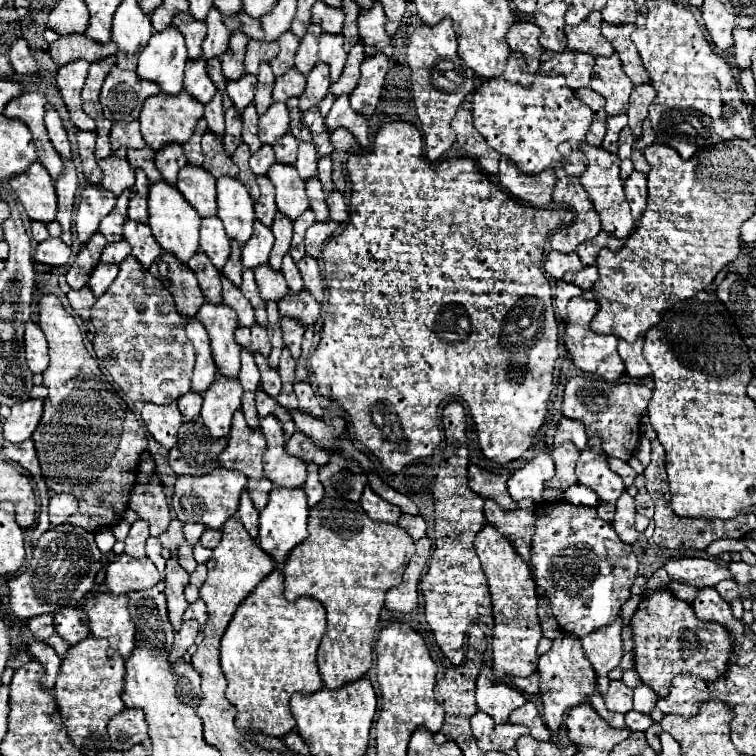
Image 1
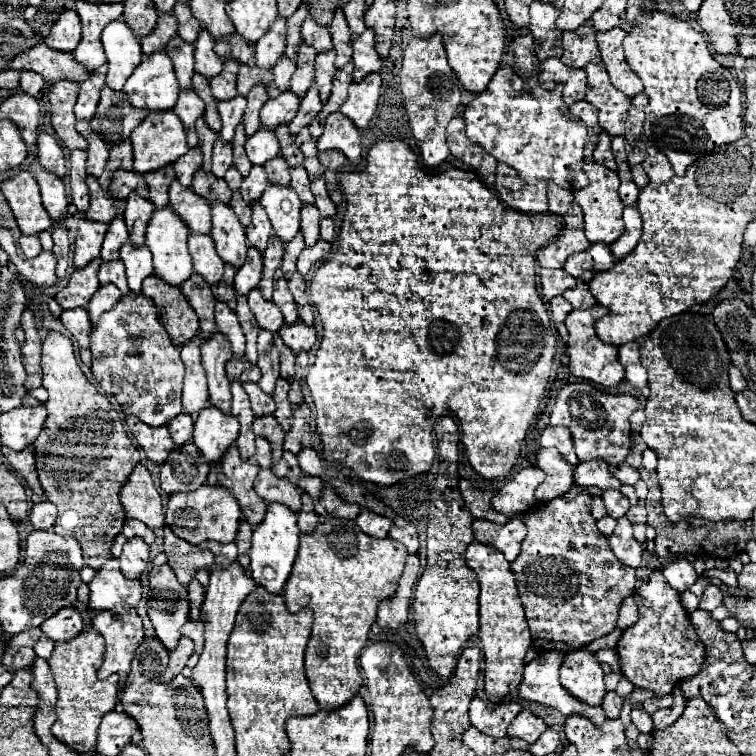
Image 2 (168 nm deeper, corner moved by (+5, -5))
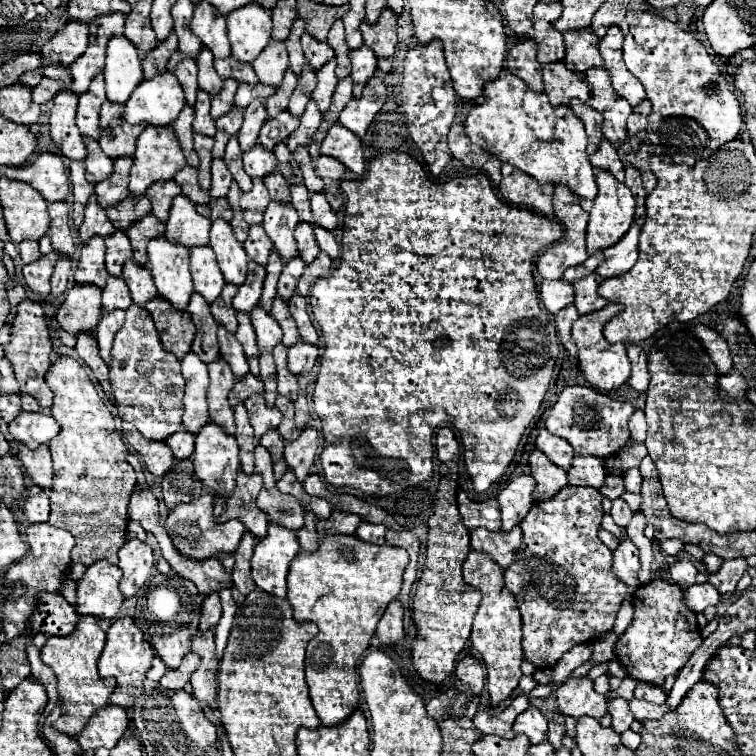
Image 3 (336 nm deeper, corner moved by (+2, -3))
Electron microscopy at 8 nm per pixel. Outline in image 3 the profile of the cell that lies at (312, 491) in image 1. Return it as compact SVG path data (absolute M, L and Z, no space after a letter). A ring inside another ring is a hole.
M306 512L306 524L304 530L298 530L298 542L304 552L314 552L318 548L318 534L316 534L316 516L312 512Z

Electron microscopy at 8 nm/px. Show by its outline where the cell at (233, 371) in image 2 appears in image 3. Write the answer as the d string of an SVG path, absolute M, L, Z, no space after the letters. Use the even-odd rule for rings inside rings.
M248 374L246 378L240 378L234 382L228 402L230 402L230 406L236 406L254 394L264 394L264 382L260 378L254 378L252 374Z

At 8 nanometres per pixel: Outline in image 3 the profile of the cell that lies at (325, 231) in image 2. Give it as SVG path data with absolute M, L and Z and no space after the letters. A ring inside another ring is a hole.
M316 226L314 236L316 236L316 242L318 242L320 250L322 250L322 252L326 252L332 260L336 260L336 258L340 256L340 250L338 250L338 244L336 244L336 240L334 240L334 234L332 234L332 232L328 232L328 230L324 230L324 228Z

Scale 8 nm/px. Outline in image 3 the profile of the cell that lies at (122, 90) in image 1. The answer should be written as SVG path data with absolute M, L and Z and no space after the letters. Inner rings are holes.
M104 102L100 112L100 126L102 126L100 148L108 158L114 160L122 156L134 156L136 138L146 128L122 122L122 110L124 106L114 106L114 102Z

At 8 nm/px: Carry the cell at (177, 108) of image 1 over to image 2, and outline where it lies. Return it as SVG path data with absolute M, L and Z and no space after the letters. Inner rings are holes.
M173 110L149 112L147 118L131 132L131 142L133 142L133 160L135 160L133 170L135 172L159 170L159 168L175 162L179 156L183 156L189 150L185 126L179 124L179 116Z

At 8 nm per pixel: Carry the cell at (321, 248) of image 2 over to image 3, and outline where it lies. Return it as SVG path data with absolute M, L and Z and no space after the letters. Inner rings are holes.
M320 252L320 256L318 256L310 266L306 266L306 270L304 270L304 274L302 274L300 282L298 282L296 292L298 292L300 296L308 296L310 286L316 284L314 280L316 280L316 278L324 278L324 276L328 276L330 270L332 270L332 260L330 260L324 252Z

